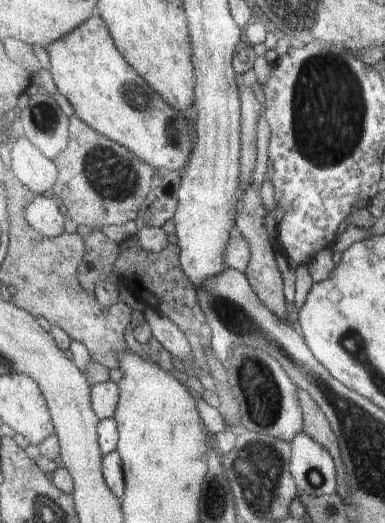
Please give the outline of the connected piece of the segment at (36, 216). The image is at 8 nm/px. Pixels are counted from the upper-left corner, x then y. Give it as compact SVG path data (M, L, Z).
M38 195L28 206L28 222L40 234L52 239L65 233L68 219L57 200Z

